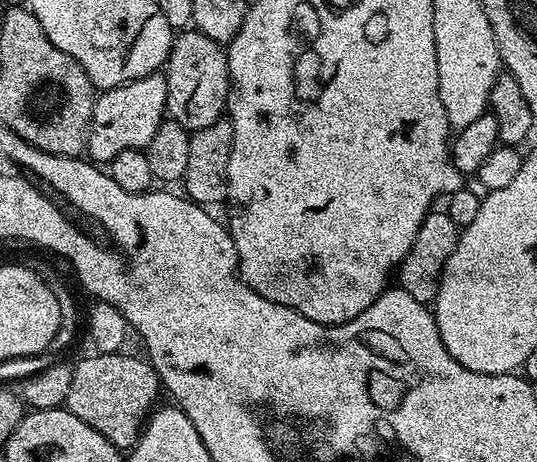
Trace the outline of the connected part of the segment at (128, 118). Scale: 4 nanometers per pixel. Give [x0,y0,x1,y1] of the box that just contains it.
[87,74,166,162]

